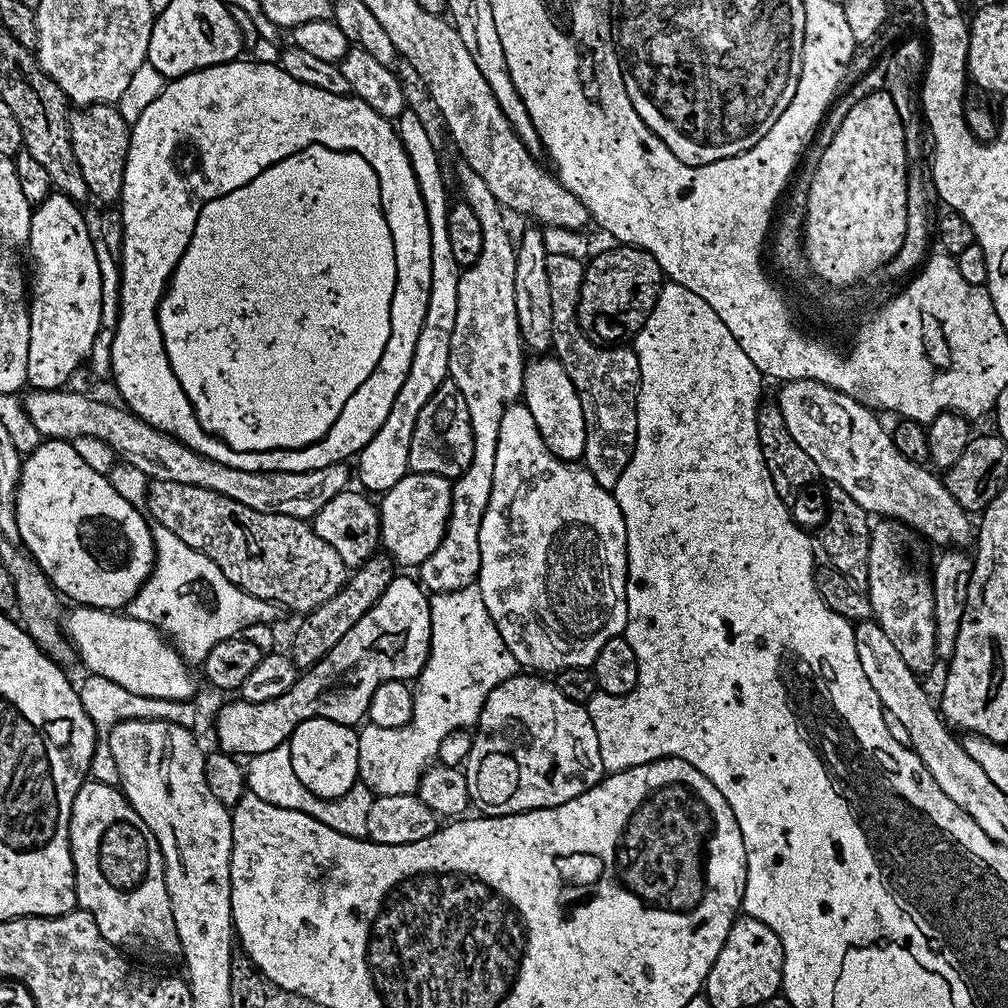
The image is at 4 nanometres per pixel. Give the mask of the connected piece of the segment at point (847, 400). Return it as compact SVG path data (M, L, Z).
M790 380L779 385L780 400L778 407L786 430L790 430L790 438L814 458L814 466L818 466L821 477L828 484L837 484L876 518L887 518L907 526L913 533L921 532L928 540L940 546L964 546L974 536L974 520L969 513L946 490L943 479L931 467L910 462L903 454L898 454L898 446L894 446L891 431L880 425L875 411L867 404L861 404L853 396L842 394L822 382L813 380Z

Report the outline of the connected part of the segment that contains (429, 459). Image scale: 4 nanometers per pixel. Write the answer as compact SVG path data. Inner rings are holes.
M455 391L437 394L422 406L414 424L409 448L409 469L422 474L438 474L455 478L462 475L474 458L474 434L470 426L470 410Z

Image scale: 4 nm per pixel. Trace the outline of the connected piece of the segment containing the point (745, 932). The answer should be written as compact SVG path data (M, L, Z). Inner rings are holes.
M741 915L732 924L730 934L710 970L708 980L728 980L734 995L763 1001L773 995L772 987L781 983L783 971L784 947L778 934L774 934L774 930L766 926L766 922L758 922L758 918L753 916Z

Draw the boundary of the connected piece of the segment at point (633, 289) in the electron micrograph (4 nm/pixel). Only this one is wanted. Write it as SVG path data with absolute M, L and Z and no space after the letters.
M611 246L589 259L576 303L576 317L583 332L604 346L620 346L635 341L650 318L666 283L658 262L646 250L631 246Z

